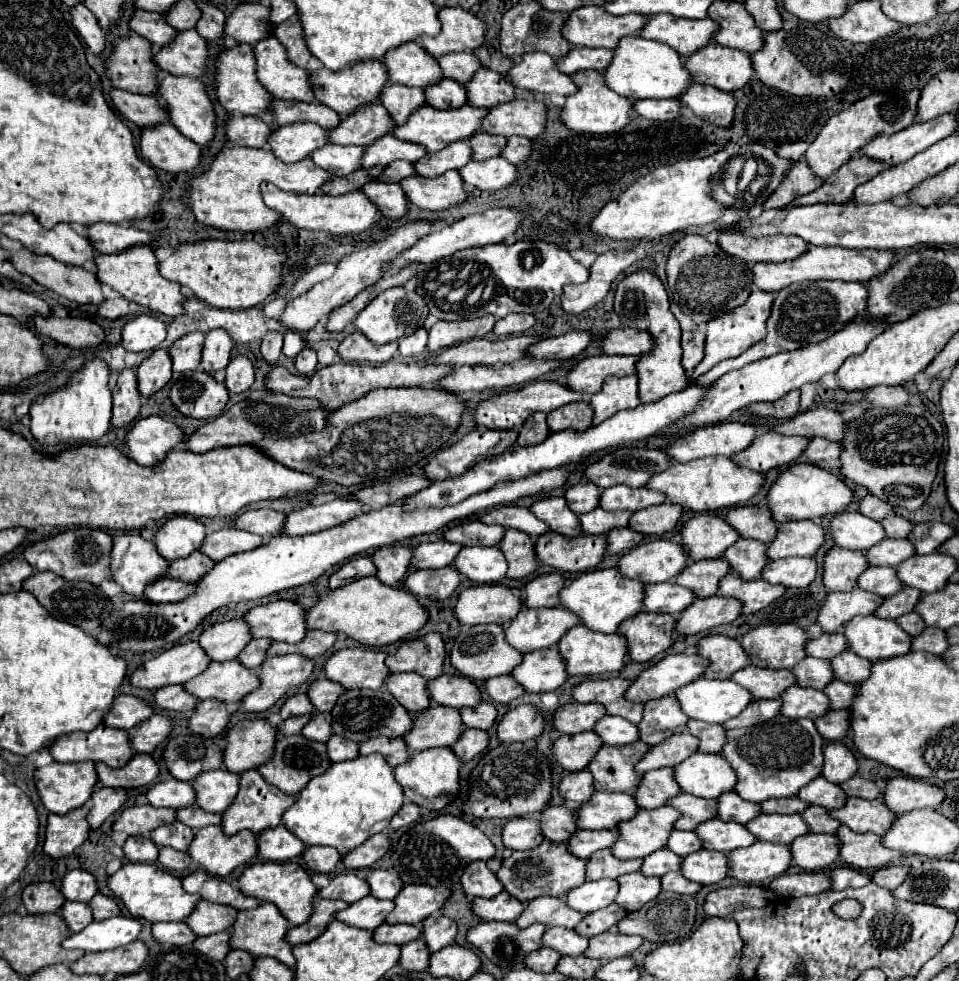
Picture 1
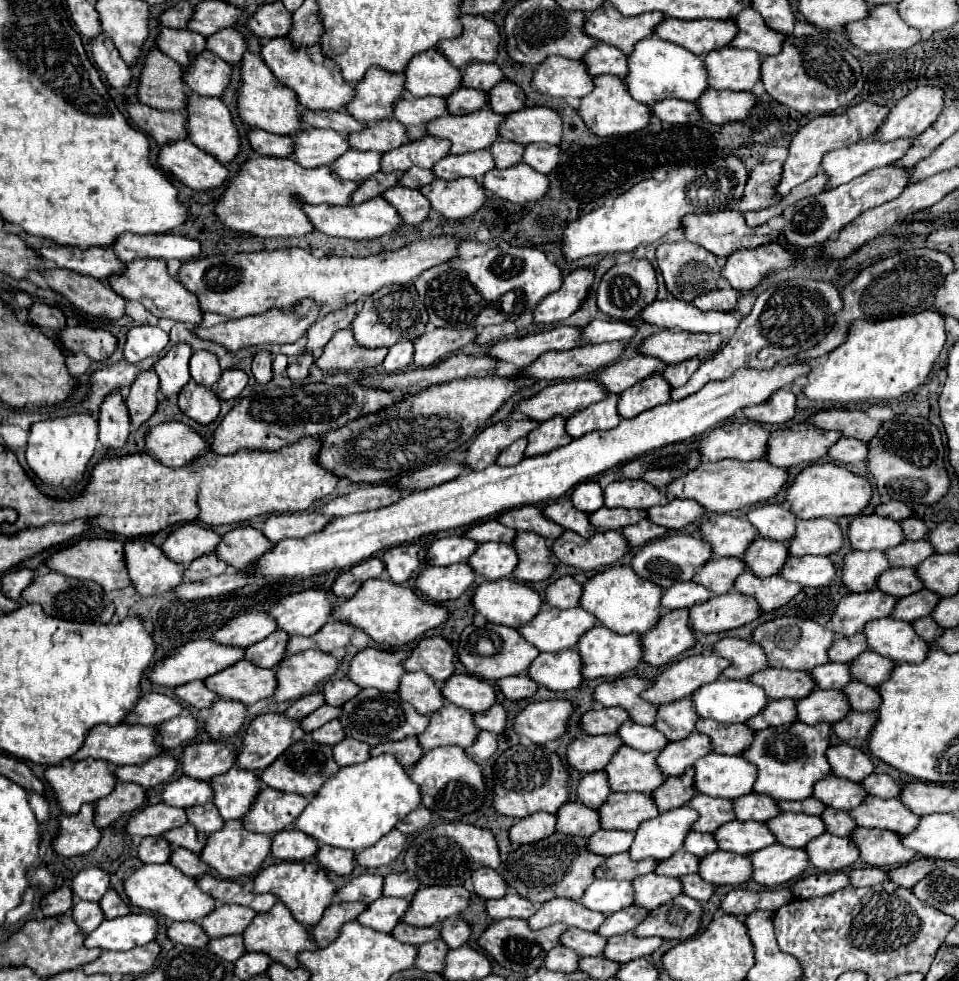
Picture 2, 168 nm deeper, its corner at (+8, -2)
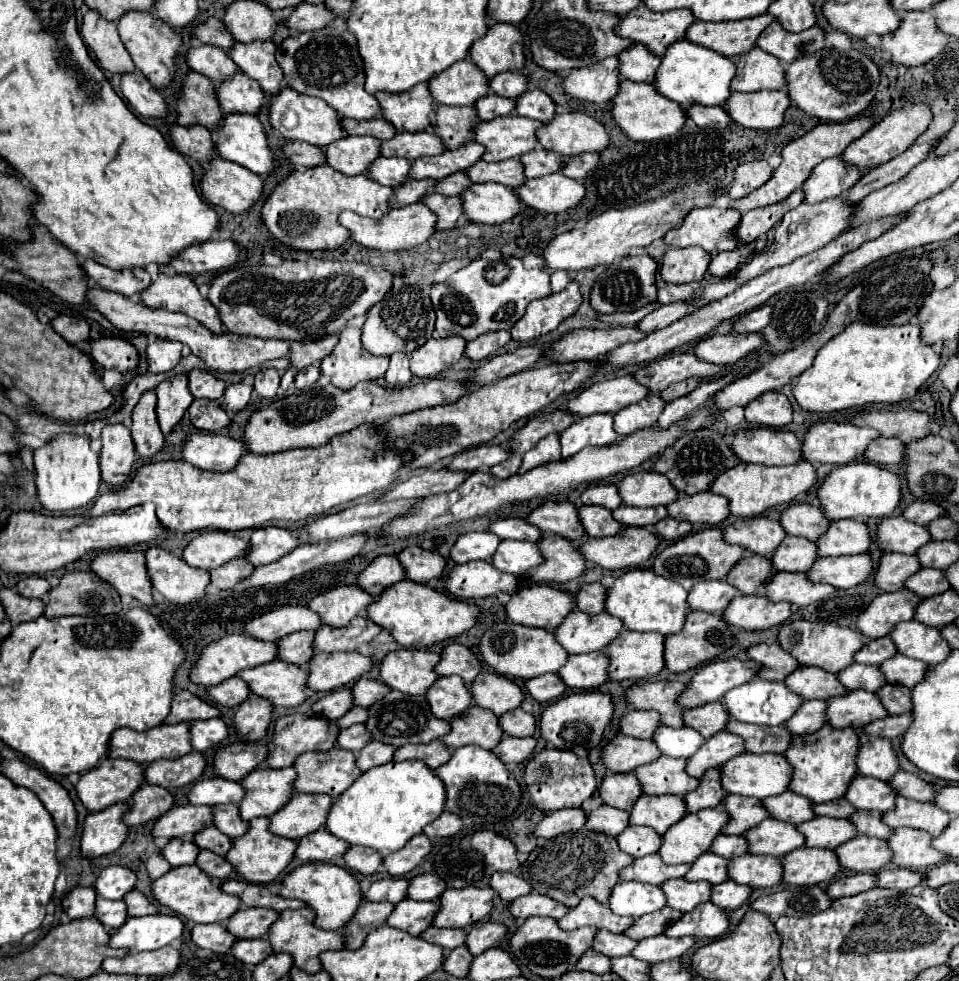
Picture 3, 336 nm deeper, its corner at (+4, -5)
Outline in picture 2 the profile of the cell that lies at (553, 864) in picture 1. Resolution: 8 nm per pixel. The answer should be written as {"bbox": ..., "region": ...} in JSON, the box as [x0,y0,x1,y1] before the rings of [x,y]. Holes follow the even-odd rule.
{"bbox":[503,833,603,905],"region":[[[555,833],[543,841],[515,849],[503,863],[503,879],[509,887],[513,887],[521,897],[529,899],[531,903],[543,905],[555,897],[577,901],[583,895],[583,889],[587,889],[587,885],[595,881],[593,869],[601,863],[603,857],[587,853],[583,837],[567,837]]]}

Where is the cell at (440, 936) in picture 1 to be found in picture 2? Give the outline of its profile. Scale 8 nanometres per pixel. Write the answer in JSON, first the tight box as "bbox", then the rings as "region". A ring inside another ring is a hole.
{"bbox":[441,917,471,949],"region":[[[447,917],[443,923],[441,923],[441,939],[447,943],[449,949],[457,949],[461,945],[465,945],[469,941],[469,935],[471,935],[471,929],[469,925],[459,919],[459,917]]]}

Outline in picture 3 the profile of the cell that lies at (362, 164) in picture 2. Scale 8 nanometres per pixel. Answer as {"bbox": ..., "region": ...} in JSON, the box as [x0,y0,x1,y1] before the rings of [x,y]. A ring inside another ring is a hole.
{"bbox":[369,156,411,188],"region":[[[381,156],[371,166],[369,174],[373,180],[379,180],[379,184],[387,184],[391,188],[397,188],[409,180],[409,172],[411,172],[411,160]]]}

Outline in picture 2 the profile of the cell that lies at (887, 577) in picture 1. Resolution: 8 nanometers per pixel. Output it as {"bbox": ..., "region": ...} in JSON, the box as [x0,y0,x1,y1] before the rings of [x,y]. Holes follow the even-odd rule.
{"bbox":[875,567,923,599],"region":[[[891,567],[883,571],[883,575],[879,575],[879,579],[875,581],[875,587],[897,599],[923,589],[923,585],[919,585],[915,577],[915,569],[905,569],[905,567]]]}

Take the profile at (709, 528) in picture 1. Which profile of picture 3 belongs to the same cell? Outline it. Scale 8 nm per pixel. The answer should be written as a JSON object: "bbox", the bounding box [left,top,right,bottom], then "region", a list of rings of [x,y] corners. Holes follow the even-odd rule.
{"bbox":[725,518,787,556],"region":[[[737,518],[725,528],[725,540],[729,544],[741,544],[749,552],[759,556],[773,556],[775,548],[787,536],[781,522],[771,518]]]}

